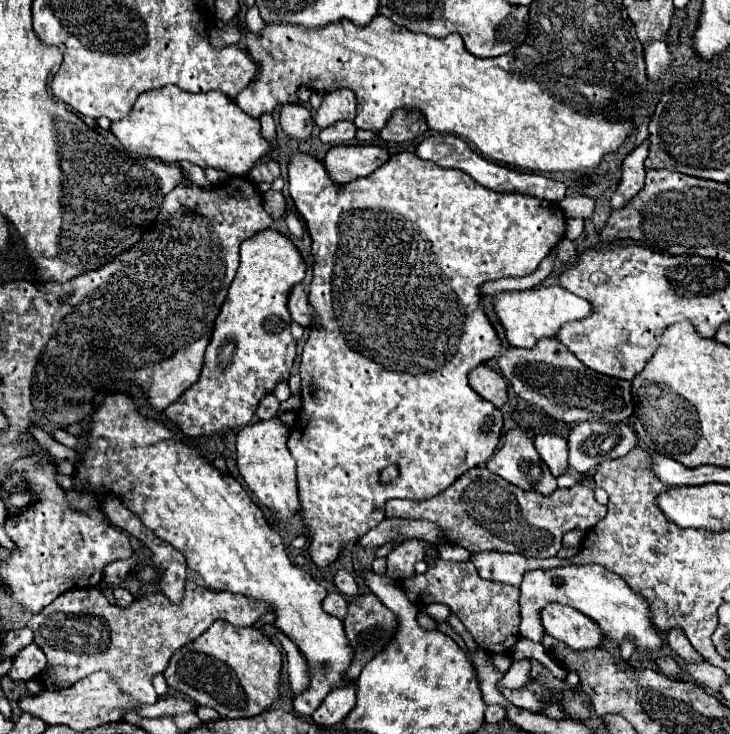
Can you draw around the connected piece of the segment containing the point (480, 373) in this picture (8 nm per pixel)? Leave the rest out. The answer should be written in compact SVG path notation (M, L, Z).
M479 365L469 373L469 385L495 407L501 407L507 401L505 379L487 365Z

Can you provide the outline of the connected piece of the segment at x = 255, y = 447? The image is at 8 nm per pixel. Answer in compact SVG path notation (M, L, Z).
M281 419L271 421L257 421L253 425L243 427L237 433L237 465L247 483L247 487L257 495L257 499L271 509L279 519L291 519L299 509L299 495L297 495L297 475L295 475L295 459L287 449L289 439L289 425Z

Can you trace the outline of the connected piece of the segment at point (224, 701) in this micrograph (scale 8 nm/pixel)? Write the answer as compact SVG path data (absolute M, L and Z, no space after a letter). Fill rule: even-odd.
M215 621L199 639L173 655L163 675L171 689L193 699L197 705L215 709L221 717L255 717L281 697L281 651L255 627L233 627L225 621Z

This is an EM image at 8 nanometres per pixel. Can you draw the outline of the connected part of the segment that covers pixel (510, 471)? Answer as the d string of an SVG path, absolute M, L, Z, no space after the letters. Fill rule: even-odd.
M513 429L507 431L503 437L503 443L495 449L495 455L487 461L487 467L497 473L499 477L507 479L509 483L523 487L527 491L537 491L541 495L551 495L557 489L557 479L551 475L549 467L539 459L539 453L533 447L533 439L521 431L521 429Z

